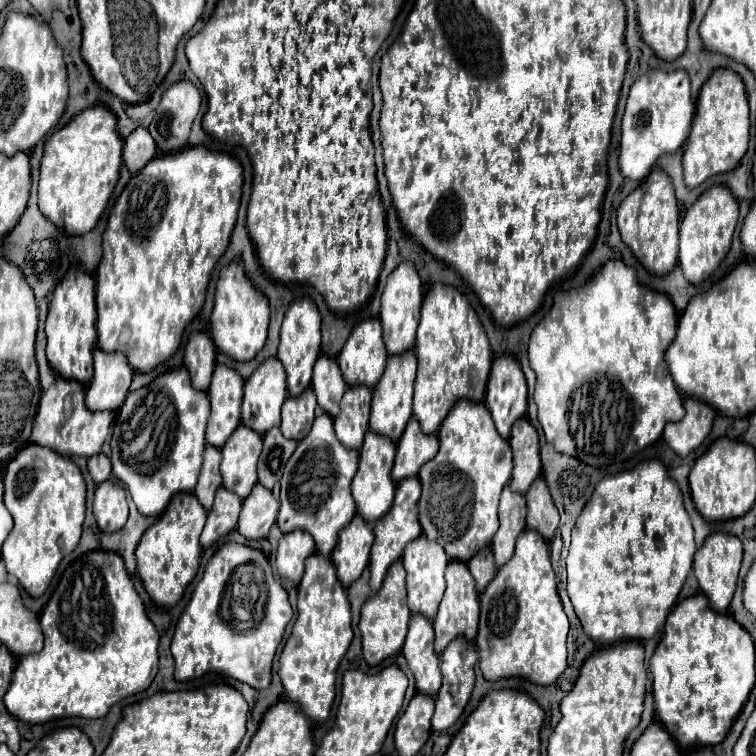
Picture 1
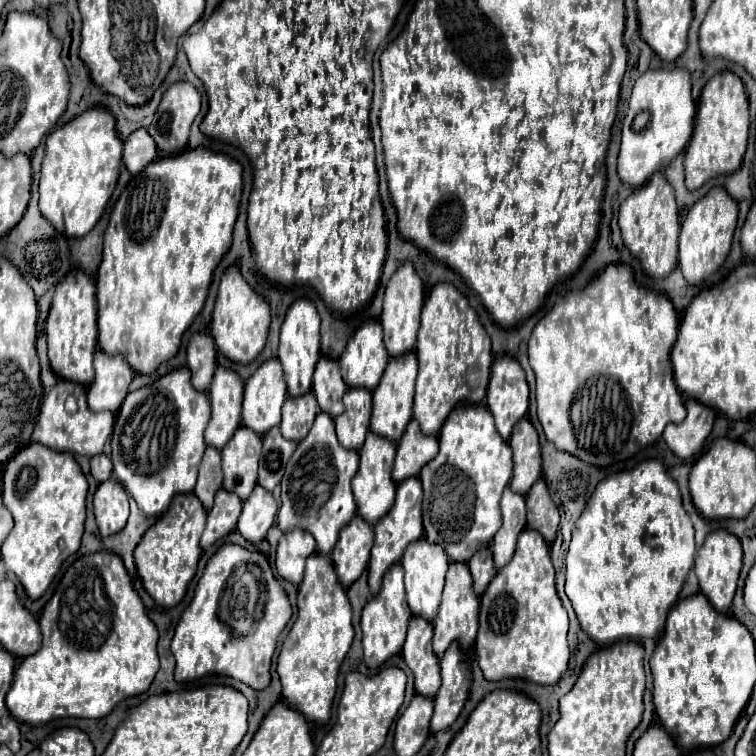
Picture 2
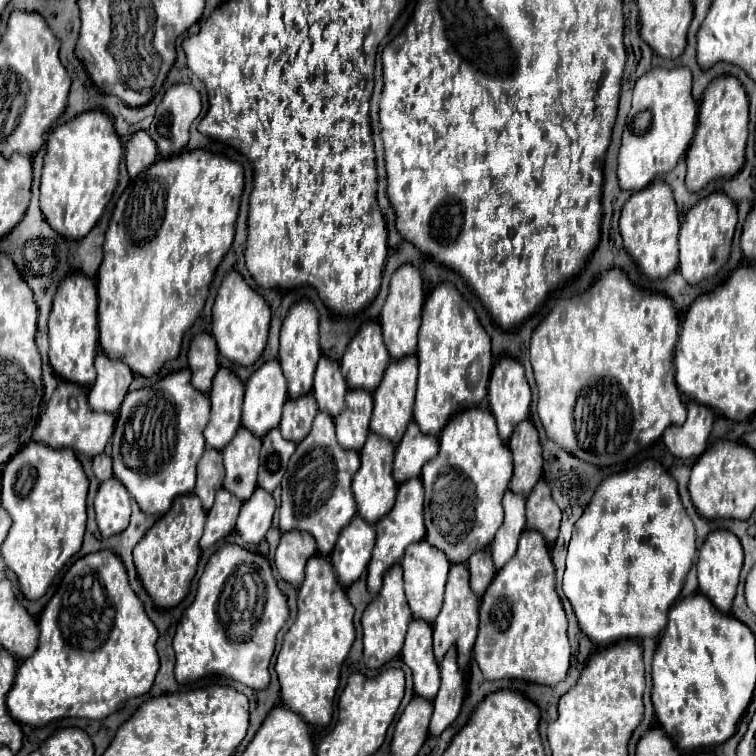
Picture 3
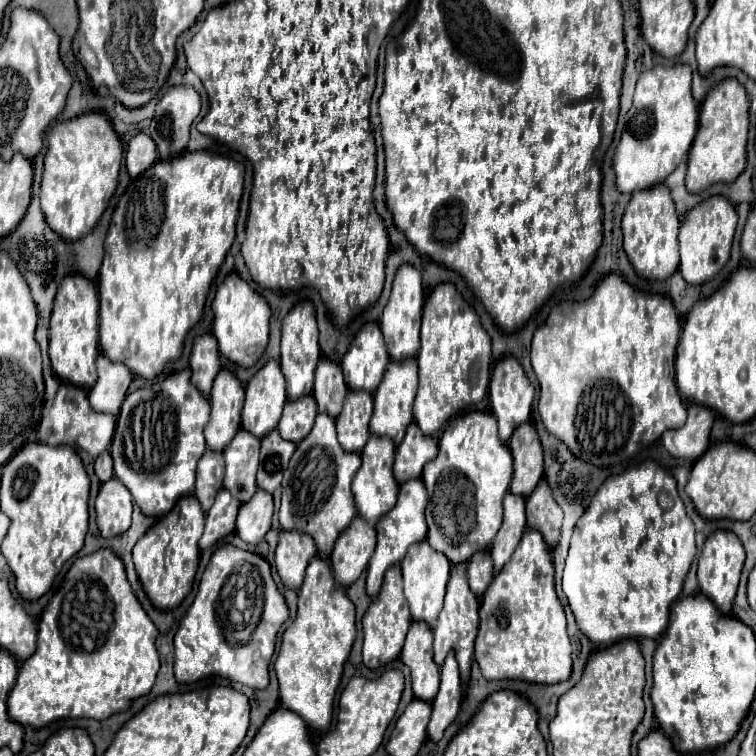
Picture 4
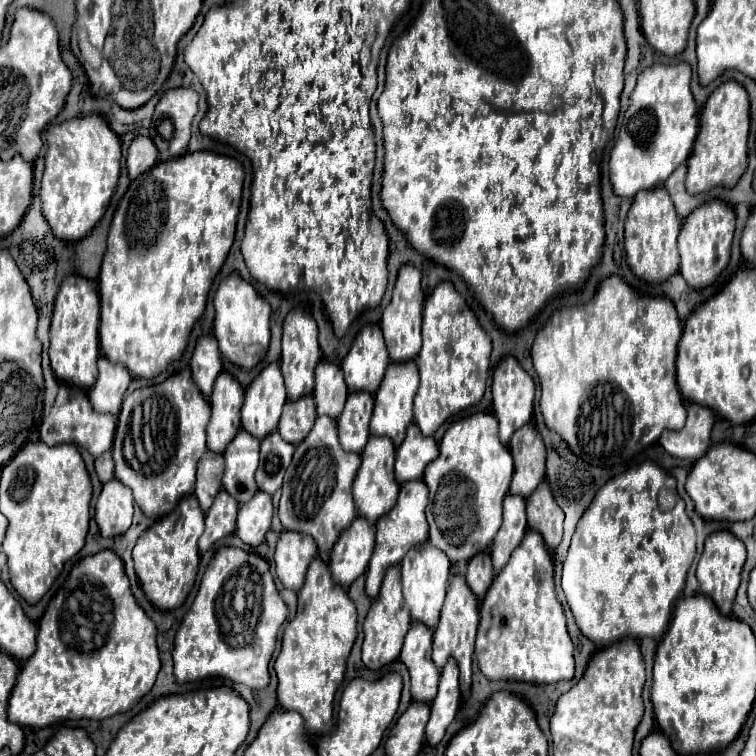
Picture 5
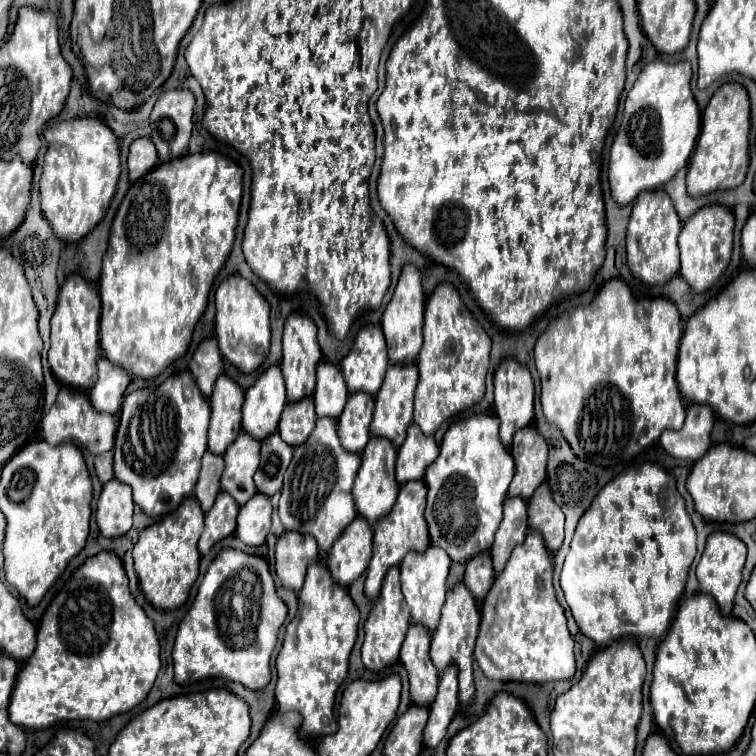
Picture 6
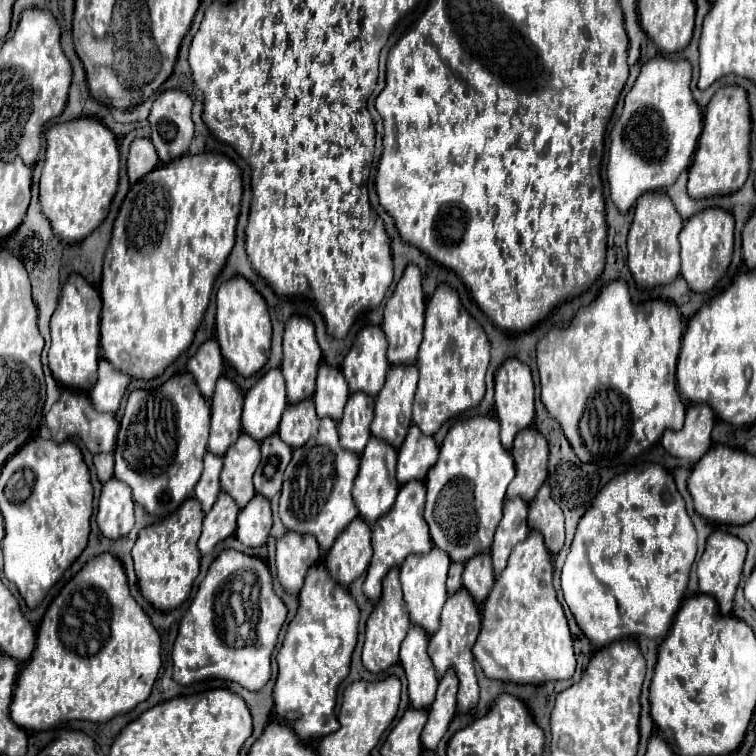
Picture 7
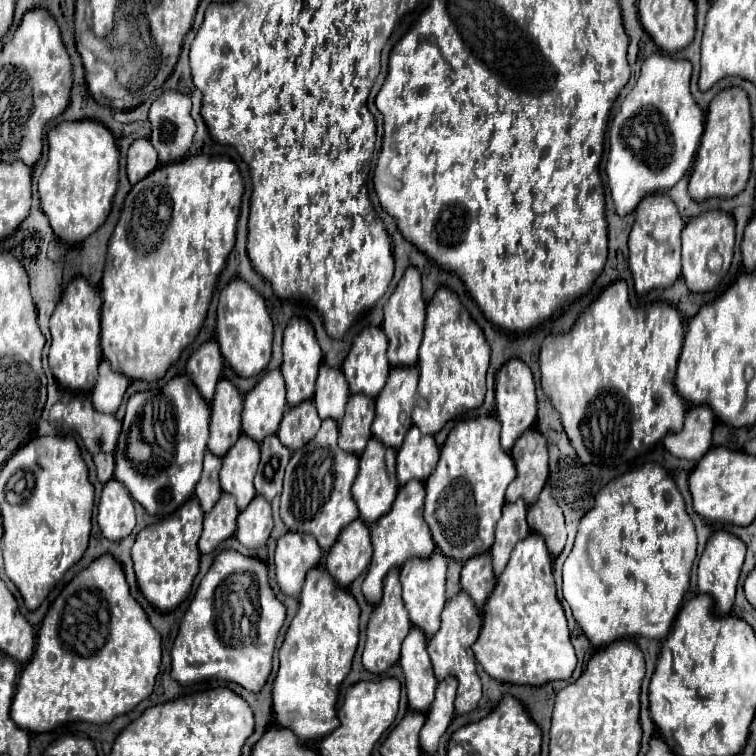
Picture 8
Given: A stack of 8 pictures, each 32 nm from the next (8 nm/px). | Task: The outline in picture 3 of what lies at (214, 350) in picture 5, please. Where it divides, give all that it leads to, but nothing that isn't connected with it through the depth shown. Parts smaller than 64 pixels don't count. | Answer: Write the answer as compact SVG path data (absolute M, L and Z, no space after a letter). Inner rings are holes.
M198 334L194 336L188 352L188 364L192 370L192 384L200 392L208 394L212 388L212 378L218 372L218 348L214 336Z

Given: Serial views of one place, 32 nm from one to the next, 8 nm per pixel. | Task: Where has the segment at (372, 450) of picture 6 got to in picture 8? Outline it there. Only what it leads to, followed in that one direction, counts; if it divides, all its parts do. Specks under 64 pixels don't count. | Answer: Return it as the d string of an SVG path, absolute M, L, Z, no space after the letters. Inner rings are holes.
M370 438L370 444L366 446L366 450L360 456L360 472L358 472L354 486L352 486L352 494L354 494L354 500L358 504L360 518L366 520L366 524L372 524L378 518L382 518L392 508L396 492L398 492L396 452L392 448L380 444L380 440Z

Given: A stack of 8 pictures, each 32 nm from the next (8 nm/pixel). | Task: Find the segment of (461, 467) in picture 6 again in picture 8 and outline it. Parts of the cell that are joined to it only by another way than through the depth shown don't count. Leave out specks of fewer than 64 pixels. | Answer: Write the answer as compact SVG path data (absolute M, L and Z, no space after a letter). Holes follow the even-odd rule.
M480 416L474 420L458 422L452 432L448 434L446 444L440 450L440 460L436 470L426 480L426 508L424 520L432 530L436 546L454 560L466 560L474 554L482 554L490 550L494 544L494 528L502 516L504 506L504 492L508 484L516 478L514 460L508 452L500 446L500 424L492 416Z

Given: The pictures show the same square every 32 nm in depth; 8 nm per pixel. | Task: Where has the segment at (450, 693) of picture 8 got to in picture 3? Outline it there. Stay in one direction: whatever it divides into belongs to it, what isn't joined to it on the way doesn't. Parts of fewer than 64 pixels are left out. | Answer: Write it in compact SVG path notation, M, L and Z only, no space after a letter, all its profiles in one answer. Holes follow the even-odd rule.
M450 648L440 664L440 692L434 698L434 714L430 720L430 736L438 738L458 716L466 696L466 676L458 666L456 648Z

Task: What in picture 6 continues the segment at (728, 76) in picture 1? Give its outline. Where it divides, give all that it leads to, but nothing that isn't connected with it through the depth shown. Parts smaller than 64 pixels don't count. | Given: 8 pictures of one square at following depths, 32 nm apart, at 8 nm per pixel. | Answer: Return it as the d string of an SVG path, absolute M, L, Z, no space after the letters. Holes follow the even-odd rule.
M724 84L710 98L704 116L698 144L688 164L688 194L702 196L716 190L732 190L746 178L750 156L748 156L748 134L750 134L750 104L748 94L740 84Z

